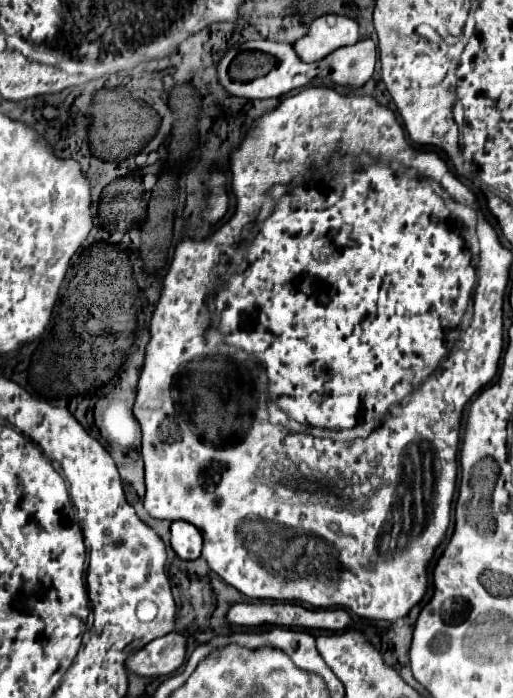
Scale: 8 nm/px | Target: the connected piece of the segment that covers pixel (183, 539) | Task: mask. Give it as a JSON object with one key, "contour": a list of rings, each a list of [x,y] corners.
{"contour":[[[185,521],[171,523],[171,545],[175,553],[181,559],[197,559],[201,557],[201,547],[203,547],[203,537],[199,529]]]}

